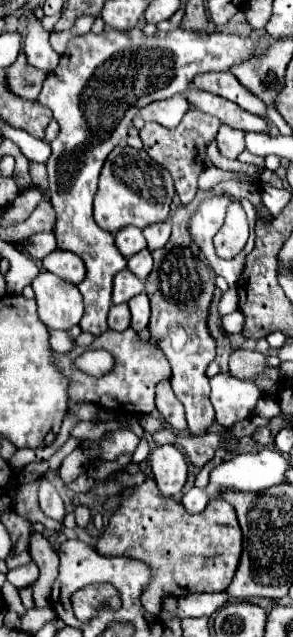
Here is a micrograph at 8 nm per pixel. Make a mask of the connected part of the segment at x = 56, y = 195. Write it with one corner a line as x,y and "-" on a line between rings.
107,26
101,34
89,32
85,36
71,40
65,54
61,56
59,66
51,74
47,74
37,100
43,106
47,106
53,112
53,118
61,124
59,136
51,142
53,154
47,162
49,196
57,214
57,224
55,224
57,246
61,250
69,250
77,254
87,268
85,280
79,284
79,292
83,294
83,302
85,302
85,314
79,322
83,332
101,336
108,329
107,316
113,305
113,276
127,266
127,260
121,256
121,252
115,246
113,234
107,230
101,230
93,220
93,194
97,192
97,178
107,154
115,148
115,144
127,138
131,120
139,114
143,106
157,100
165,100
177,92
185,92
185,88
191,84
191,80
197,74
229,70
233,64
247,60
253,52
255,52
255,44
249,38
229,36
221,32
197,34
197,32
179,28
179,30
157,32
153,36
147,36
139,28
133,28
131,32
119,32

